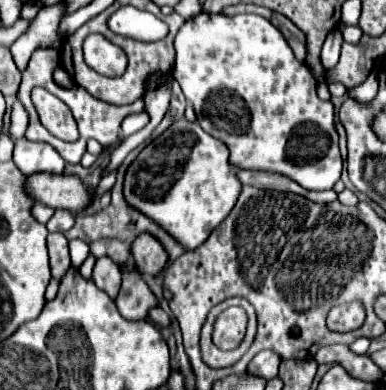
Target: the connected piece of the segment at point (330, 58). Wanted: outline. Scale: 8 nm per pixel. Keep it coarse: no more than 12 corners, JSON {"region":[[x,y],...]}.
{"region":[[338,28],[322,46],[322,66],[336,66],[342,42]]}

